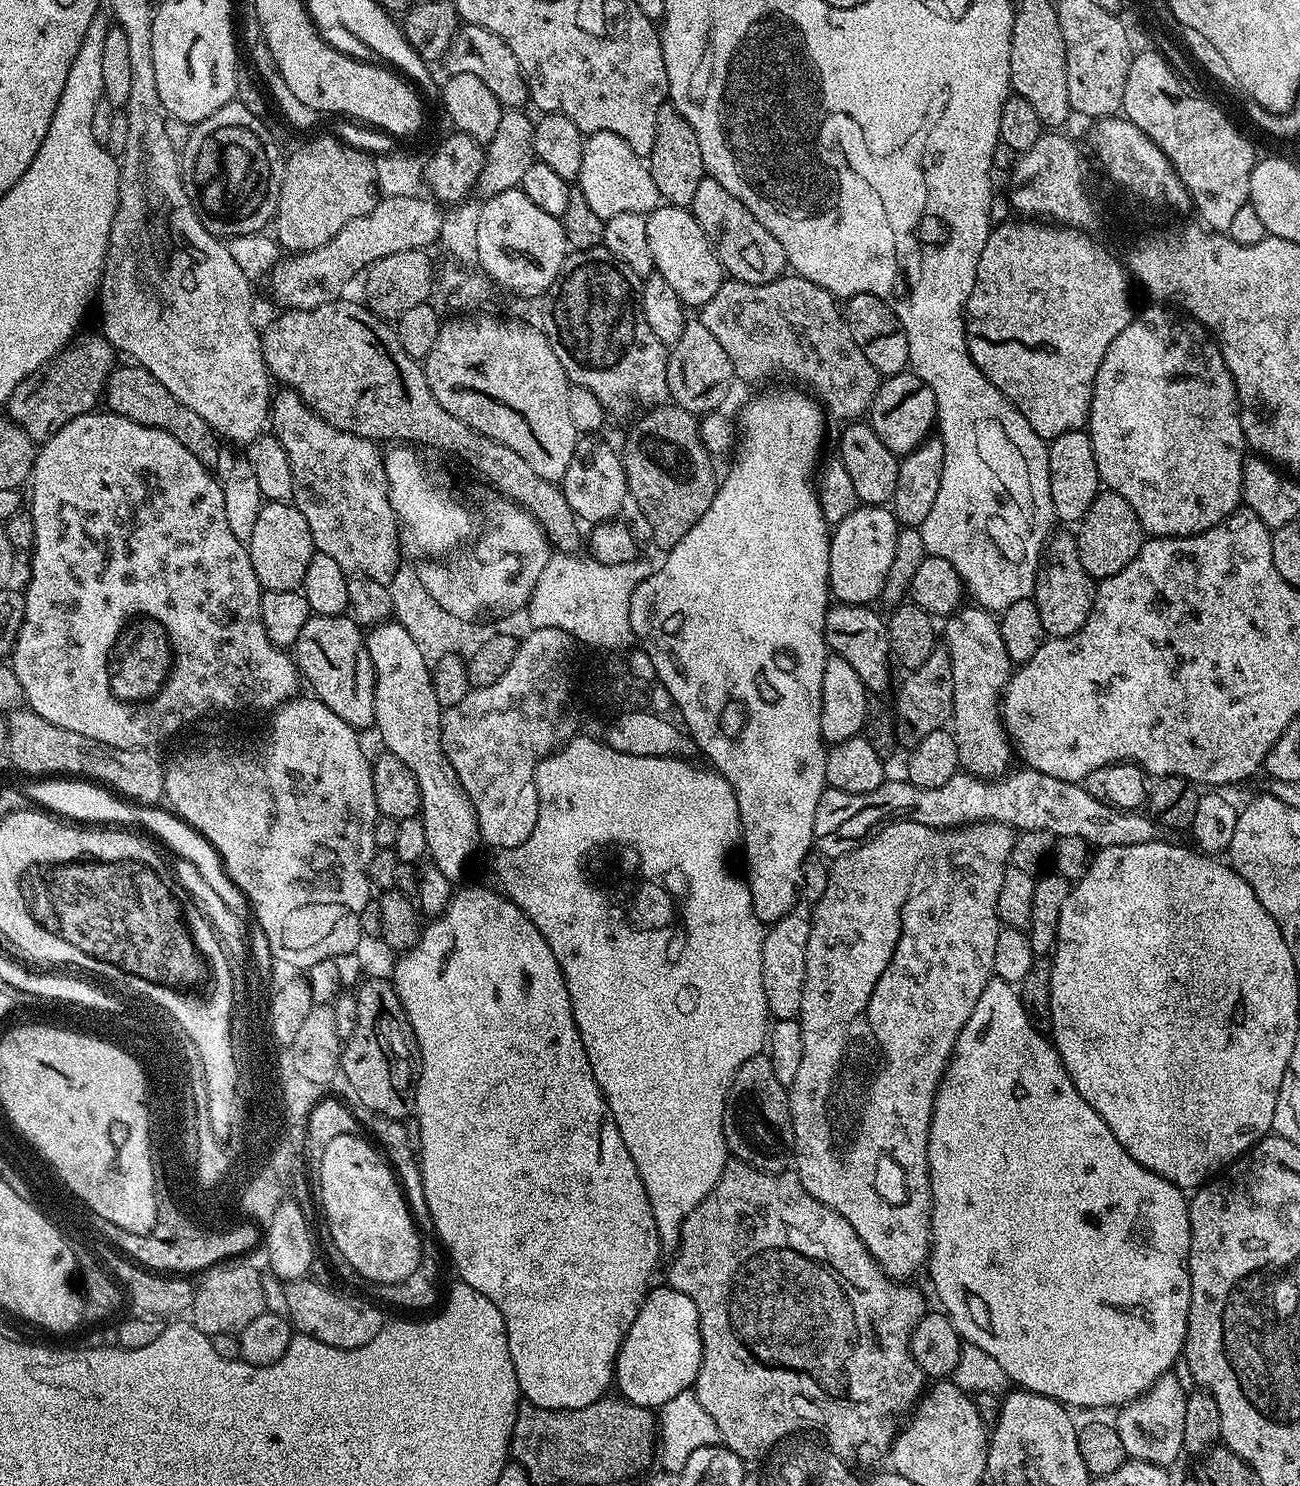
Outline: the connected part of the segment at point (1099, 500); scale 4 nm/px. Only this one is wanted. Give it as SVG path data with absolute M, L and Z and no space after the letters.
M1101 490L1094 502L1090 502L1090 510L1086 510L1084 517L1078 521L1074 535L1078 542L1078 558L1082 558L1086 574L1097 581L1118 574L1118 570L1122 570L1136 557L1146 539L1144 527L1138 522L1138 514L1134 514L1130 502L1126 502L1122 494L1107 490Z

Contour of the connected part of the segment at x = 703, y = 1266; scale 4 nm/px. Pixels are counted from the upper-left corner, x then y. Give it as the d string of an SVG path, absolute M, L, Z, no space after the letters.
M735 1158L729 1159L714 1190L710 1190L704 1201L694 1206L694 1210L690 1210L685 1218L680 1231L680 1244L674 1249L673 1256L676 1257L668 1268L667 1287L686 1294L686 1298L690 1298L690 1302L694 1302L698 1310L702 1362L696 1375L694 1391L702 1408L714 1420L723 1447L738 1454L745 1462L759 1461L777 1440L785 1439L784 1428L789 1428L792 1431L789 1433L792 1434L799 1433L796 1432L799 1428L813 1428L825 1436L823 1439L827 1447L845 1458L852 1458L856 1448L863 1444L884 1449L891 1445L926 1388L924 1371L914 1362L911 1349L912 1332L926 1311L924 1296L918 1289L908 1288L912 1286L907 1283L890 1279L866 1250L854 1226L850 1226L850 1222L846 1222L846 1218L842 1218L837 1212L818 1202L818 1198L811 1196L795 1171L763 1172Z

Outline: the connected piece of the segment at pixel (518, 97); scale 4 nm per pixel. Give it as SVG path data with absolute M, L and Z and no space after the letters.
M477 24L461 25L445 52L444 62L446 62L446 72L449 75L468 73L481 78L482 82L498 98L501 107L505 109L518 110L525 107L529 101L528 84L523 78L523 72L518 66L514 52L510 50L510 46L506 45L506 42L502 41L502 38L484 27L478 27Z

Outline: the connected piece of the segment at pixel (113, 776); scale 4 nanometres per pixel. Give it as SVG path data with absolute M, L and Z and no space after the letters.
M30 710L7 713L6 719L8 722L6 755L12 759L12 764L18 771L29 772L29 777L87 778L139 805L156 806L165 799L165 765L159 764L152 757L151 751L143 748L106 746L94 738L86 738L86 734L62 730Z

